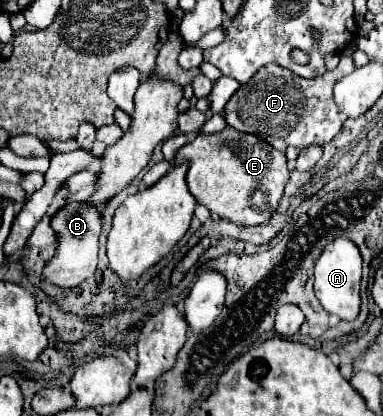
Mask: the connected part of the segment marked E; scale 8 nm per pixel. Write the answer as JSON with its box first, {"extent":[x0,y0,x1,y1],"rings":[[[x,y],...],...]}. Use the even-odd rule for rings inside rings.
{"extent":[174,127,286,227],"rings":[[[226,127],[220,133],[198,133],[174,157],[176,165],[188,163],[186,183],[196,201],[210,213],[242,227],[268,223],[282,197],[286,155],[264,139]]]}

